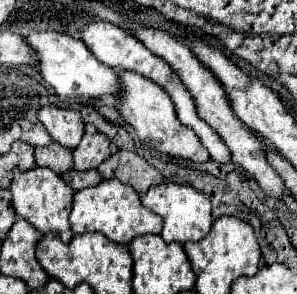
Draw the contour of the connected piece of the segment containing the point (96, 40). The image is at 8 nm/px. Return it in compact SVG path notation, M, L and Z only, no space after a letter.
M91 21L83 31L81 31L81 39L85 41L85 45L91 49L91 53L105 65L117 69L117 71L133 71L133 73L139 73L147 79L151 79L153 83L161 85L169 97L173 99L173 105L177 109L177 117L179 121L185 121L185 125L189 125L199 137L201 137L201 143L209 149L213 161L217 163L231 163L231 151L229 147L225 145L225 141L217 135L215 129L211 129L203 119L199 119L197 115L197 109L195 109L195 101L191 97L191 93L185 89L183 81L179 79L179 75L171 69L171 65L167 65L161 57L153 55L137 37L133 37L131 33L111 25L111 23L105 23L105 21Z

